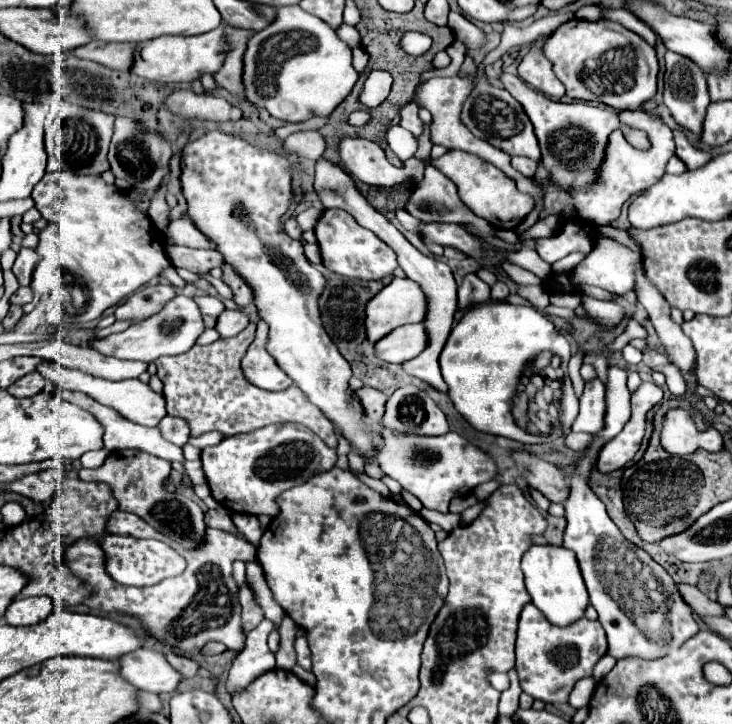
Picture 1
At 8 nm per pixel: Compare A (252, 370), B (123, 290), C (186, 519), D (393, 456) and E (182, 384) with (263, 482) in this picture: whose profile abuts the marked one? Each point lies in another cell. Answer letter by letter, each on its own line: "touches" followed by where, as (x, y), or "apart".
A: apart
B: apart
C: apart
D: apart
E: touches (289, 422)

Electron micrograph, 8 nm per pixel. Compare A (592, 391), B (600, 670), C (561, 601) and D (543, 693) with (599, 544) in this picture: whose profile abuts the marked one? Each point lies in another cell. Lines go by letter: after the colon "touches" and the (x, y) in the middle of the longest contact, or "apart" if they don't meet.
A: touches (604, 410)
B: touches (612, 656)
C: touches (579, 570)
D: touches (604, 633)

